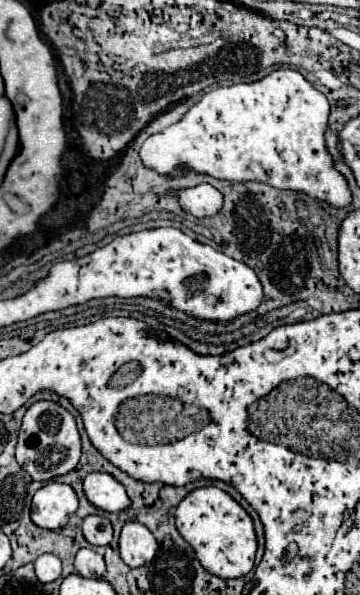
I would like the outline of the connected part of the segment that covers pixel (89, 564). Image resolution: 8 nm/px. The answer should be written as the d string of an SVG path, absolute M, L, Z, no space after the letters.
M79 549L75 555L75 569L83 577L101 579L105 573L103 555L99 555L95 549Z

